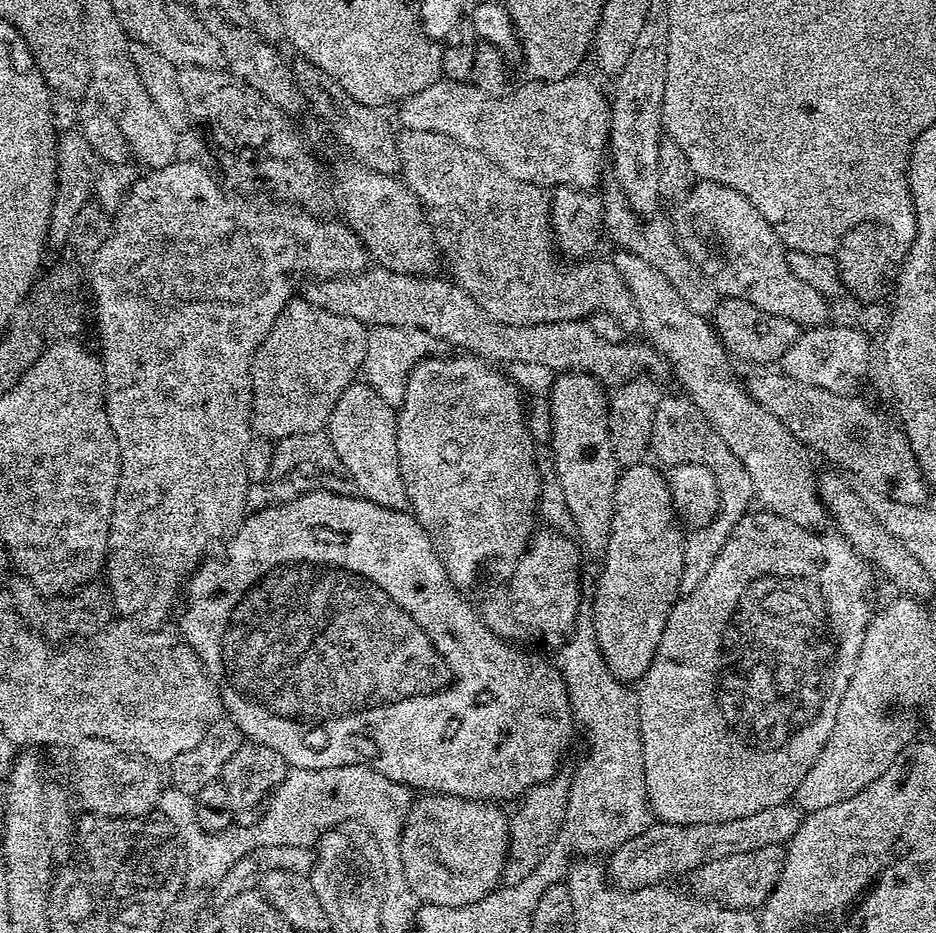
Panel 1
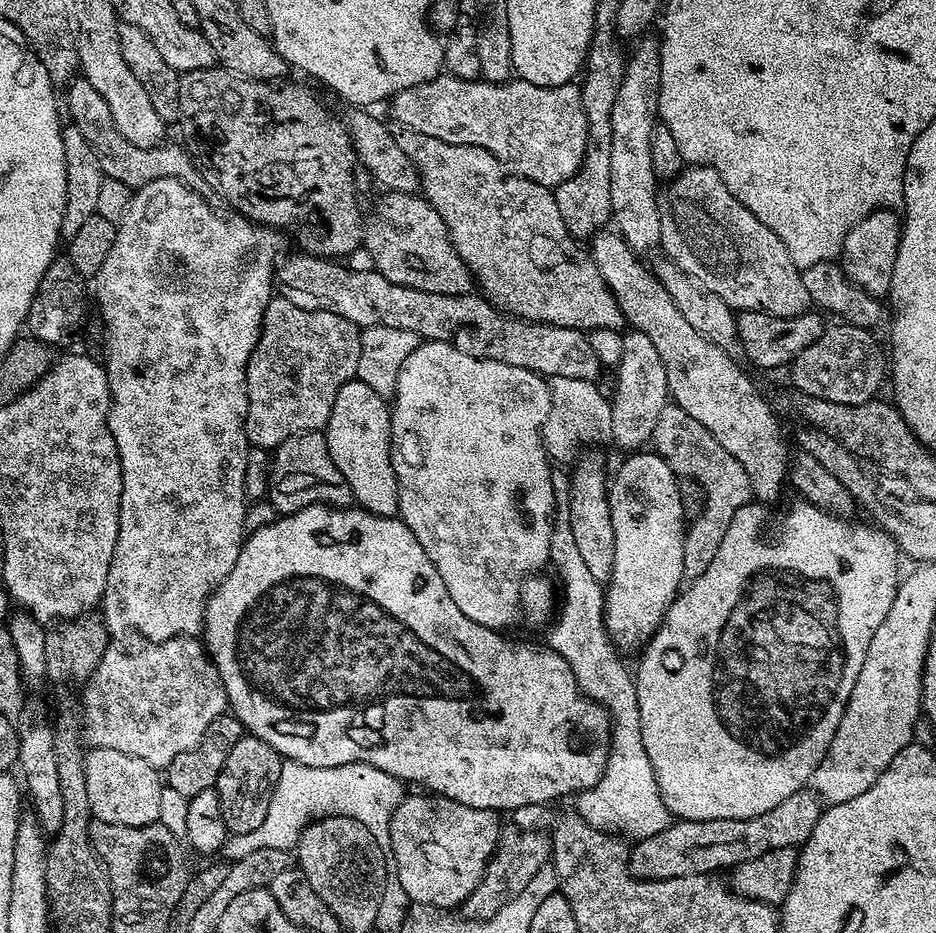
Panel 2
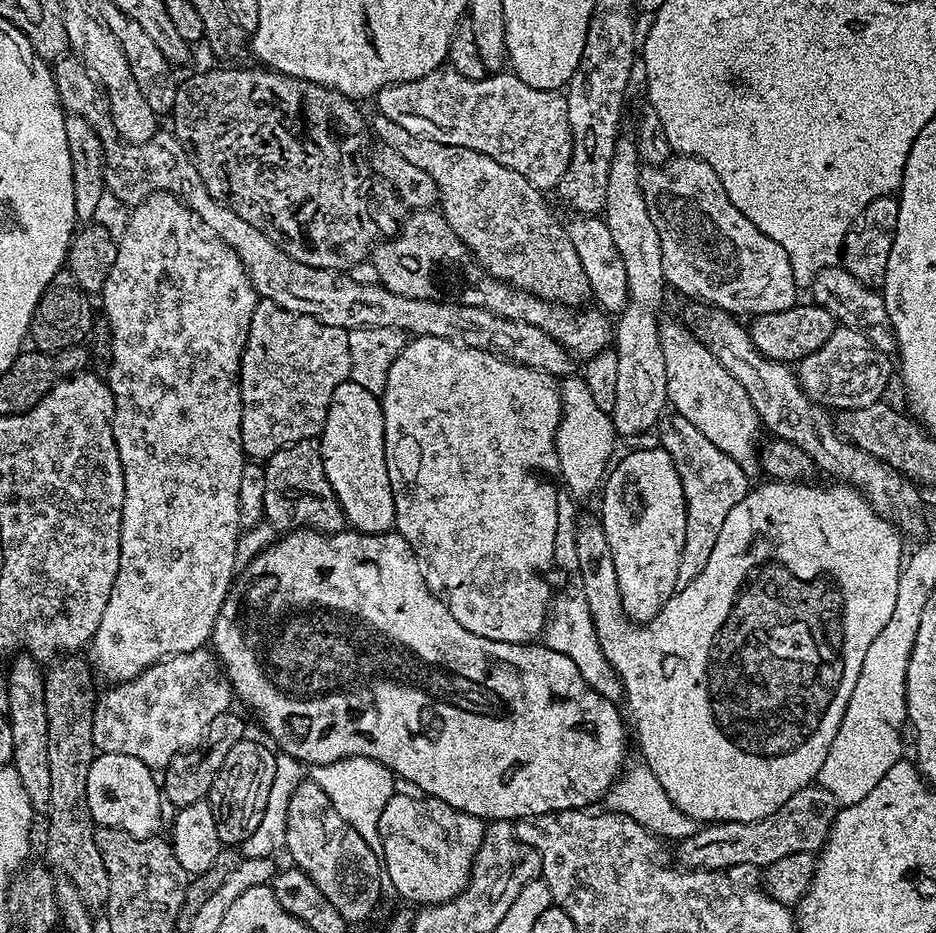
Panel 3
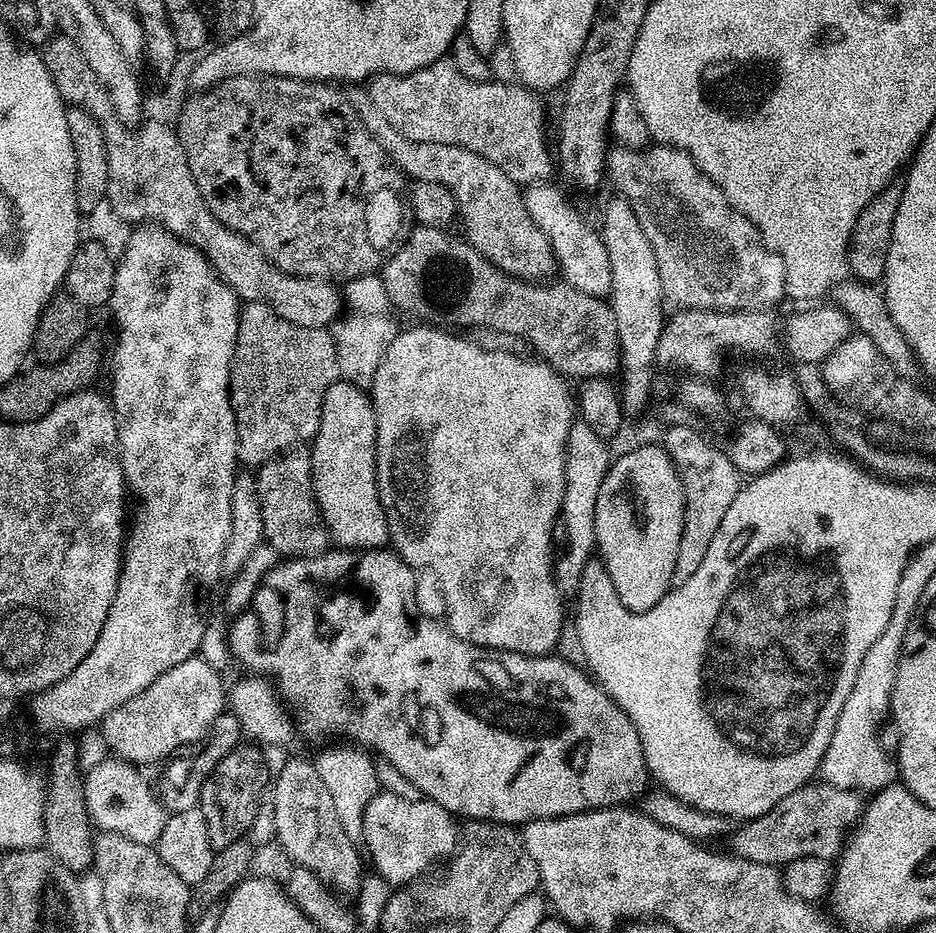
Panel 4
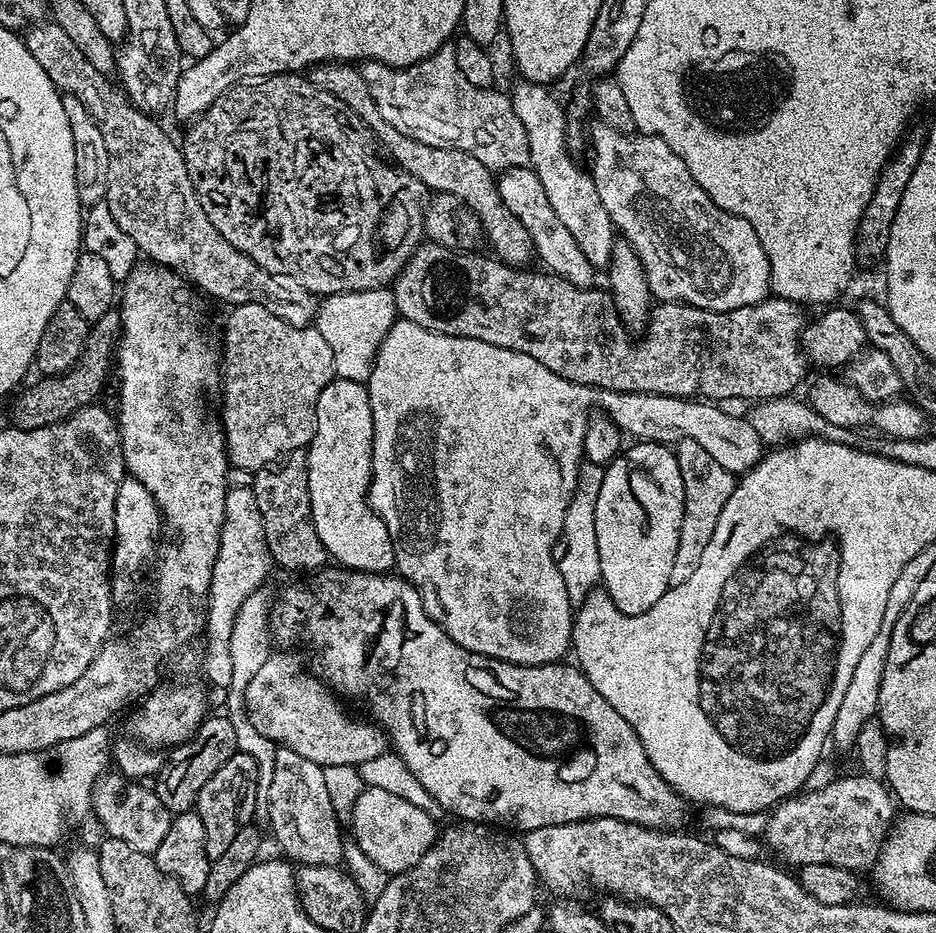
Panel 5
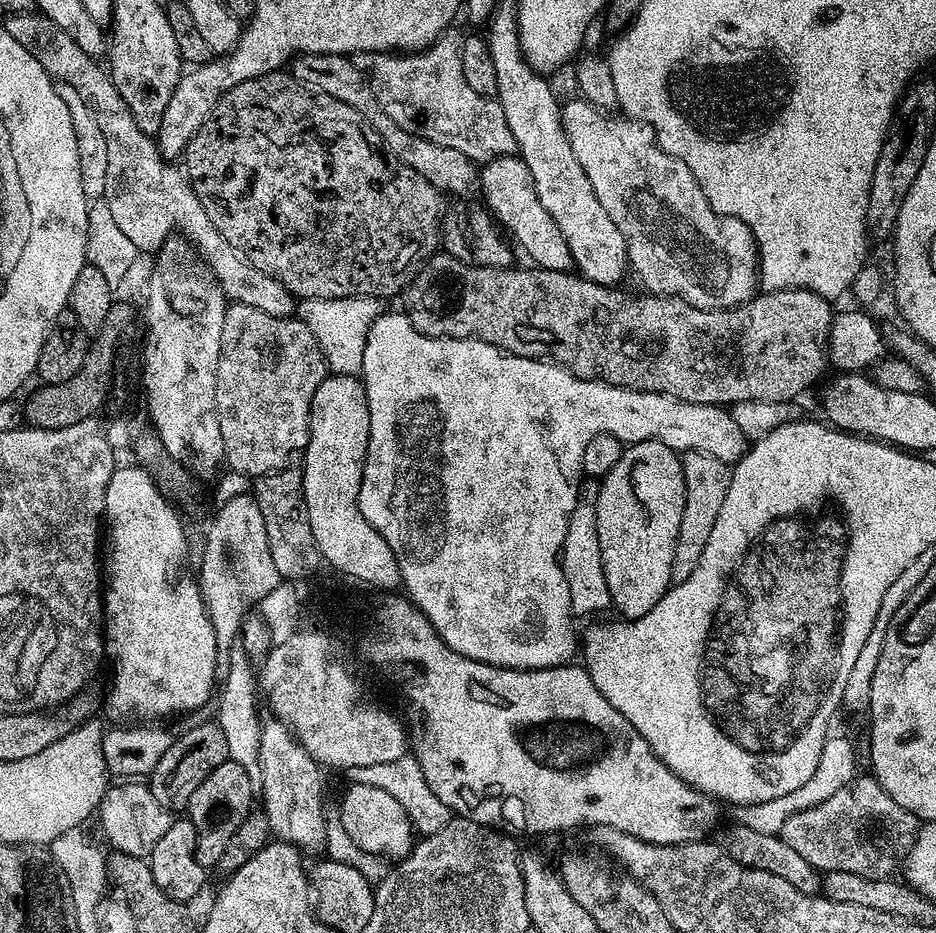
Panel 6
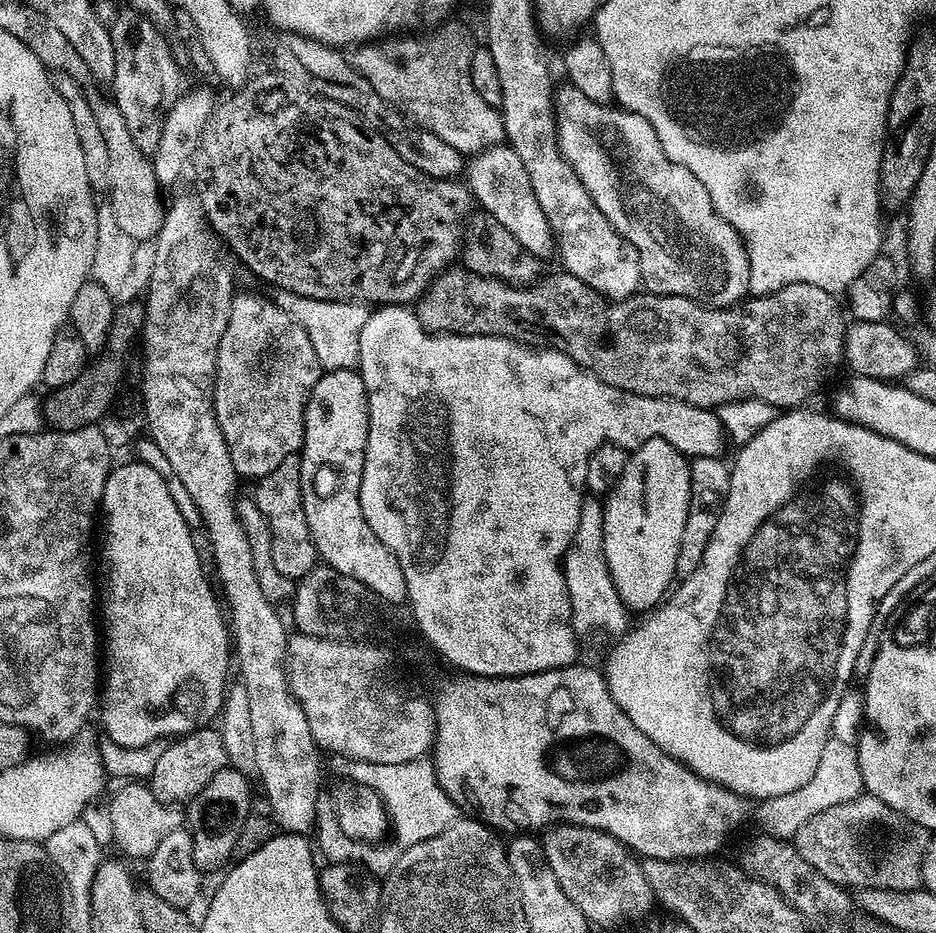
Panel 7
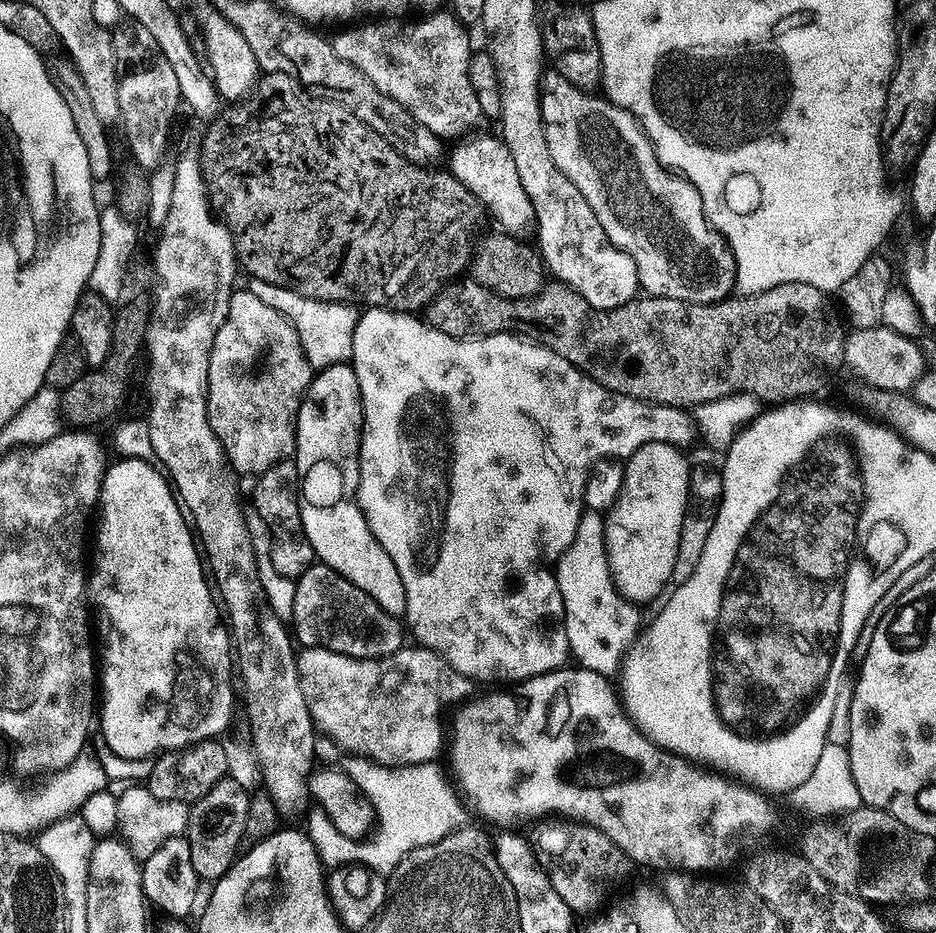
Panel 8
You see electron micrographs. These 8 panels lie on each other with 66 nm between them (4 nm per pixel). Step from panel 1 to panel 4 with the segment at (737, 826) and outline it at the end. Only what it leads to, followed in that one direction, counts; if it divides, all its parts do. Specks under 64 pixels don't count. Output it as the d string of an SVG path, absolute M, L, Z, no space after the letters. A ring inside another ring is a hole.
M809 782L794 790L794 794L782 798L774 810L737 827L730 836L731 855L773 866L783 866L798 858L835 861L844 851L844 841L860 821L860 814L865 807L859 792L842 791L823 782Z

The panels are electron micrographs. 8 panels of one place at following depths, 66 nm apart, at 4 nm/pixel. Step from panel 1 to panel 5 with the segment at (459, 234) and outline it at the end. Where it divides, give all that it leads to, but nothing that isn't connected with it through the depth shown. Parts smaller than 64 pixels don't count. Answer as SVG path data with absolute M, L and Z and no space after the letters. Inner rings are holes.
M355 63L313 64L311 68L307 69L306 79L314 86L334 94L334 98L338 98L338 102L346 102L346 106L350 106L350 110L354 110L354 114L358 114L358 118L362 118L364 125L375 134L383 151L402 170L406 170L411 176L421 180L425 189L431 190L433 193L449 192L462 198L462 202L466 202L466 206L470 206L470 210L478 218L484 231L484 240L493 248L491 251L494 253L495 259L513 266L527 265L529 263L527 260L533 259L534 249L530 234L526 230L526 226L522 226L522 222L518 222L518 218L514 218L514 214L502 202L500 186L493 169L478 162L478 158L457 148L426 146L426 142L406 138L406 134L402 134L402 130L394 130L394 126L390 126L390 122L386 122L386 118L382 118L382 114L378 114L378 106L374 106L374 98L370 98L370 89L366 87L366 78L362 78L359 67Z

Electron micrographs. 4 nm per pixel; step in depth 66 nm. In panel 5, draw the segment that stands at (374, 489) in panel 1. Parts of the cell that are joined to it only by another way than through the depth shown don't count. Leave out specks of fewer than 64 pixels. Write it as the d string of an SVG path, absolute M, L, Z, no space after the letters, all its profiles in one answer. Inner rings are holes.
M333 378L322 390L320 400L316 404L316 429L314 430L314 438L308 443L306 449L306 463L308 465L308 493L310 494L310 510L312 511L312 521L314 522L314 530L318 530L318 538L322 542L322 546L327 550L329 557L339 567L350 568L354 572L382 572L391 573L396 566L394 558L394 542L390 538L390 530L386 530L386 522L382 522L382 518L368 505L368 487L372 481L372 443L374 442L374 414L370 410L370 398L368 397L368 389L358 382L350 382Z

